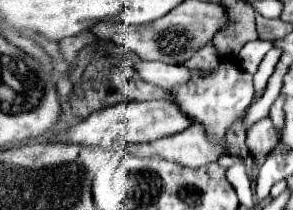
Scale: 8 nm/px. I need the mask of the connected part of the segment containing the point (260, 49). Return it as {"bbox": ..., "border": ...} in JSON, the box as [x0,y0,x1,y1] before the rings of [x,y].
{"bbox":[238,39,272,75],"border":[[[257,39],[247,42],[238,54],[239,65],[244,71],[254,75],[263,57],[272,47],[271,41]]]}

